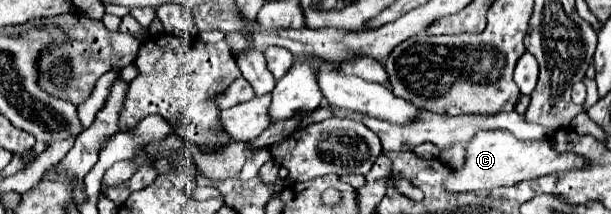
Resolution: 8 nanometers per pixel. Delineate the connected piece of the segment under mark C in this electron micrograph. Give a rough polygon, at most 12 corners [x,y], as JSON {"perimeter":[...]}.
{"perimeter":[[481,131],[465,145],[445,191],[509,187],[581,169],[549,139]]}

